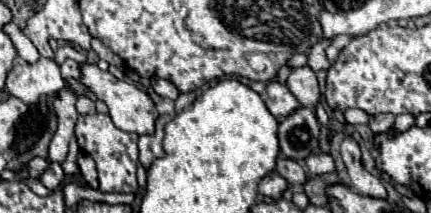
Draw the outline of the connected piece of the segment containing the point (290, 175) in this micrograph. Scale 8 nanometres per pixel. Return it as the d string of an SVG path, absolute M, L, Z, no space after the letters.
M278 155L276 159L276 169L278 173L282 173L282 177L290 183L290 185L302 185L306 181L306 173L304 169L290 157L284 157L284 155Z

